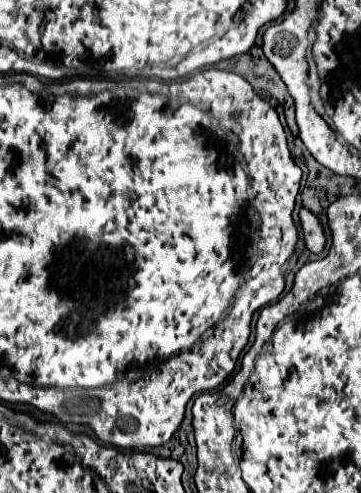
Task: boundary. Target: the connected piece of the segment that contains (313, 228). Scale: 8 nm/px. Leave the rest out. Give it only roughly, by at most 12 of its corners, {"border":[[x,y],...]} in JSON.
{"border":[[302,208],[300,226],[312,254],[324,250],[324,232],[318,218]]}

